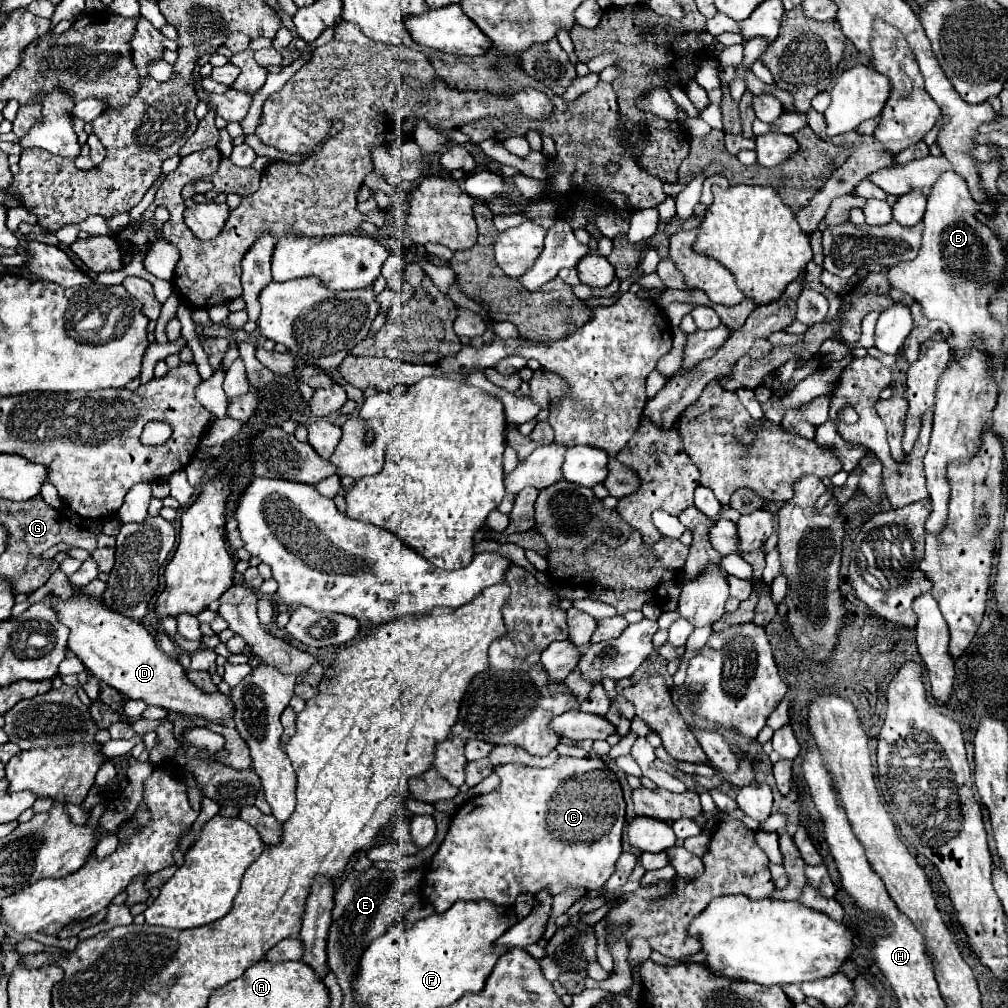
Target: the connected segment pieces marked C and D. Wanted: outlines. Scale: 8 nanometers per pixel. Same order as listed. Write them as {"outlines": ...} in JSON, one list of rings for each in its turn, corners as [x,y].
{"outlines":[[[[560,757],[546,769],[508,763],[494,771],[502,781],[500,787],[488,795],[476,795],[458,807],[444,843],[430,861],[422,897],[434,907],[434,913],[444,913],[456,901],[488,899],[498,907],[512,909],[516,897],[522,893],[536,895],[548,889],[550,895],[556,895],[568,889],[602,889],[622,853],[622,825],[626,815],[620,783],[604,761]]],[[[74,589],[70,599],[60,599],[56,595],[52,597],[52,609],[58,613],[58,621],[70,629],[68,649],[98,681],[114,687],[130,699],[144,699],[148,705],[158,705],[176,713],[198,715],[214,723],[222,723],[226,715],[234,713],[230,697],[222,693],[204,695],[198,687],[194,687],[188,681],[184,667],[158,649],[156,639],[144,629],[140,621],[106,609],[102,599],[86,595],[82,589]]]]}

